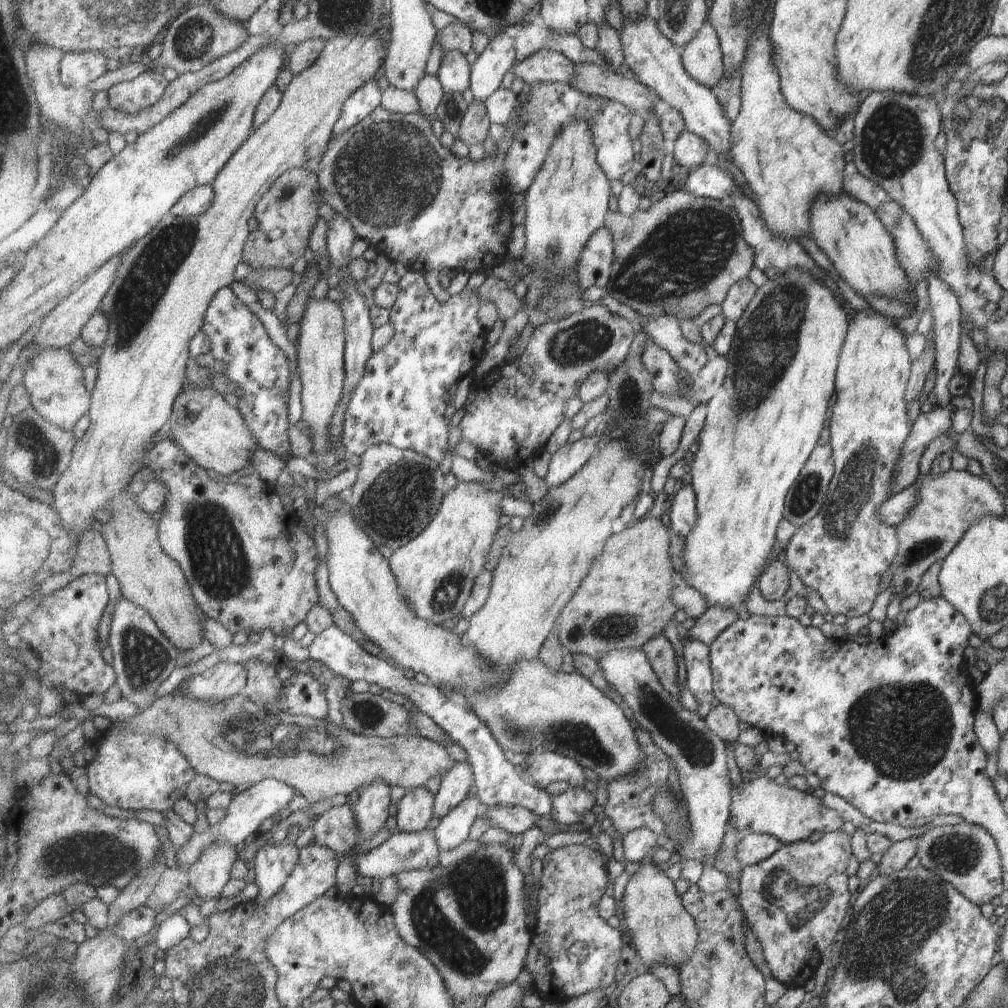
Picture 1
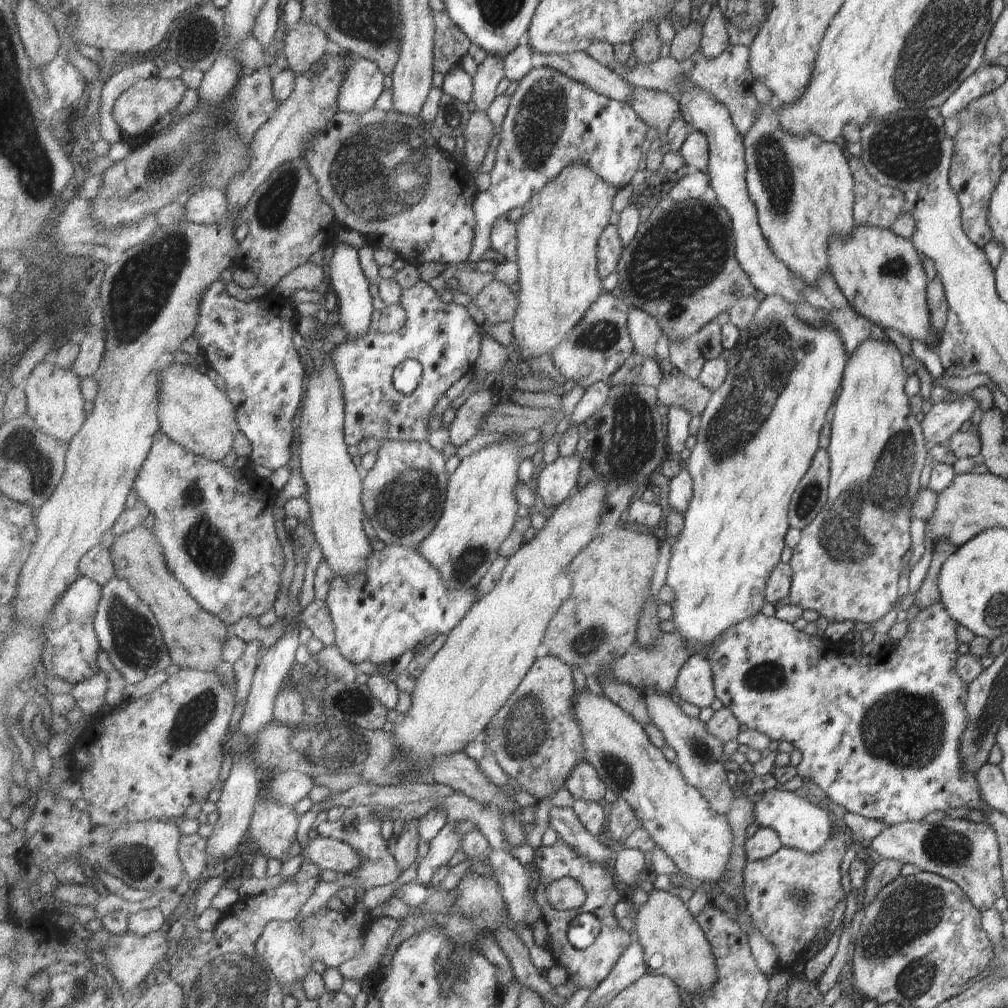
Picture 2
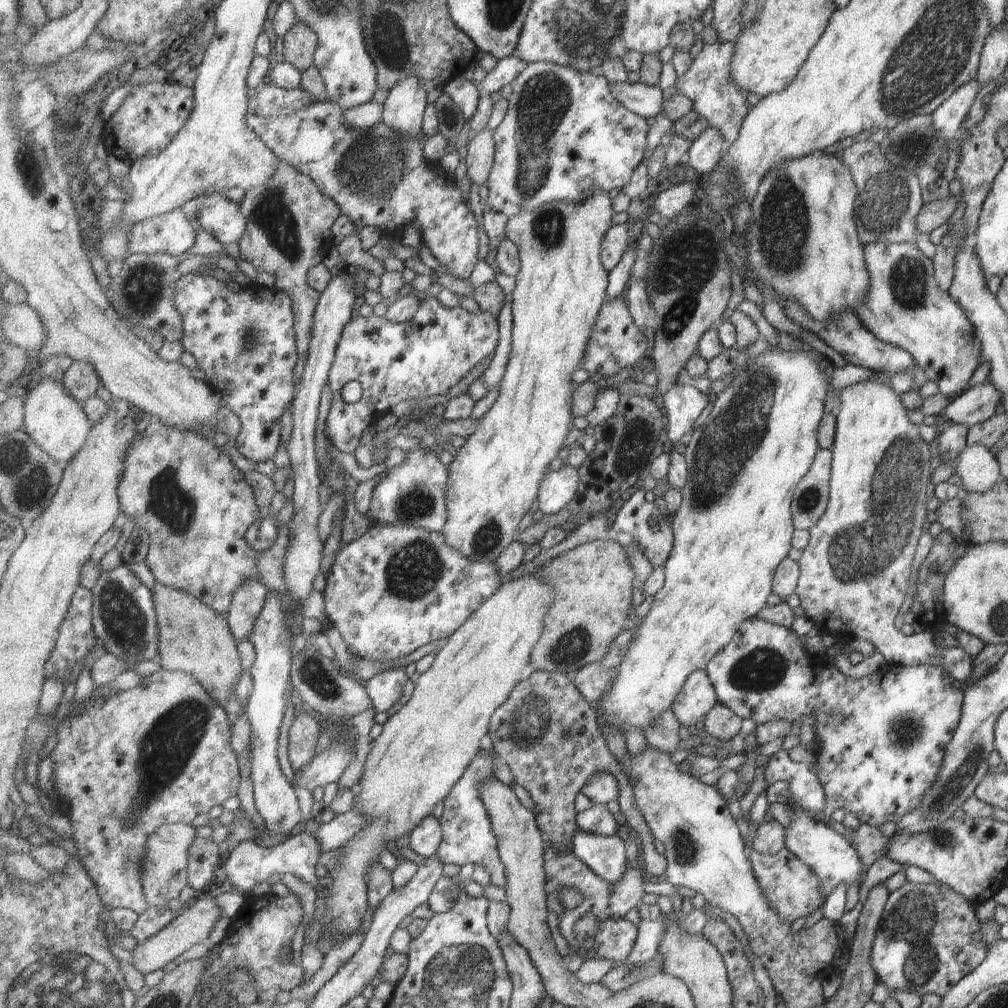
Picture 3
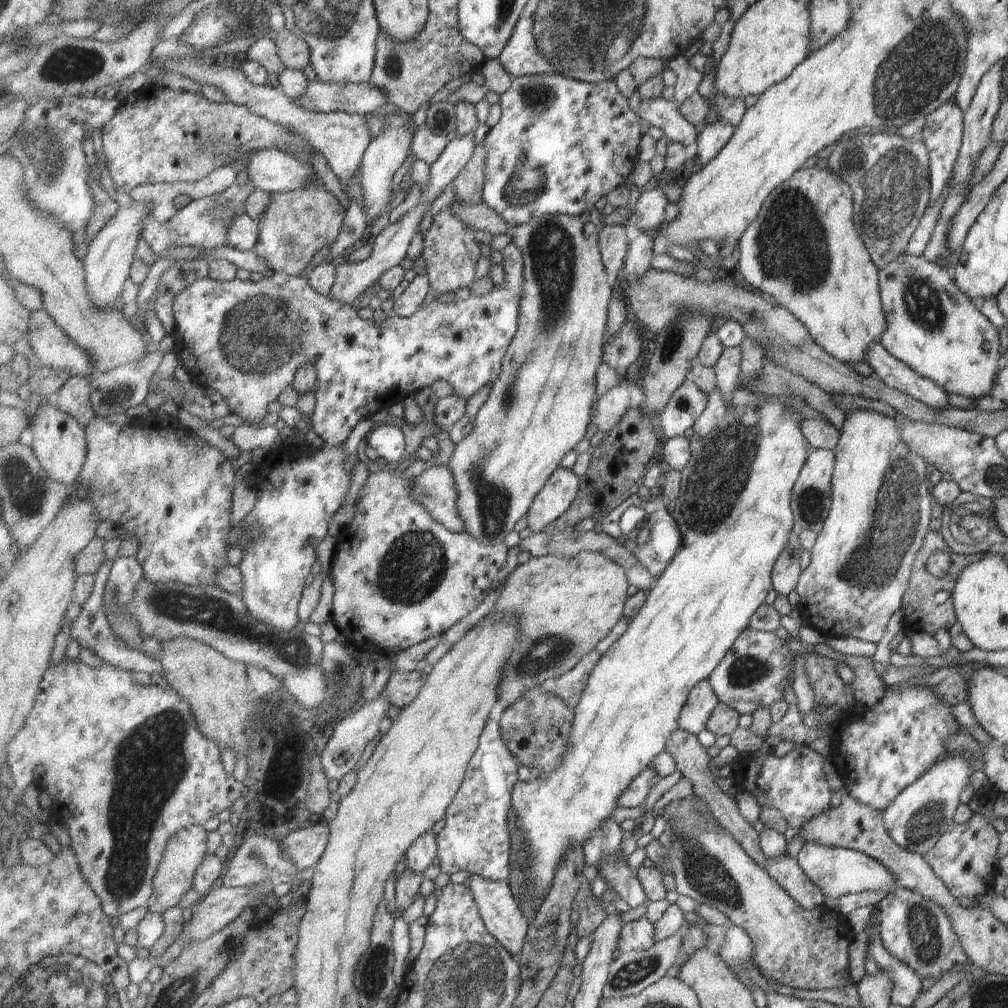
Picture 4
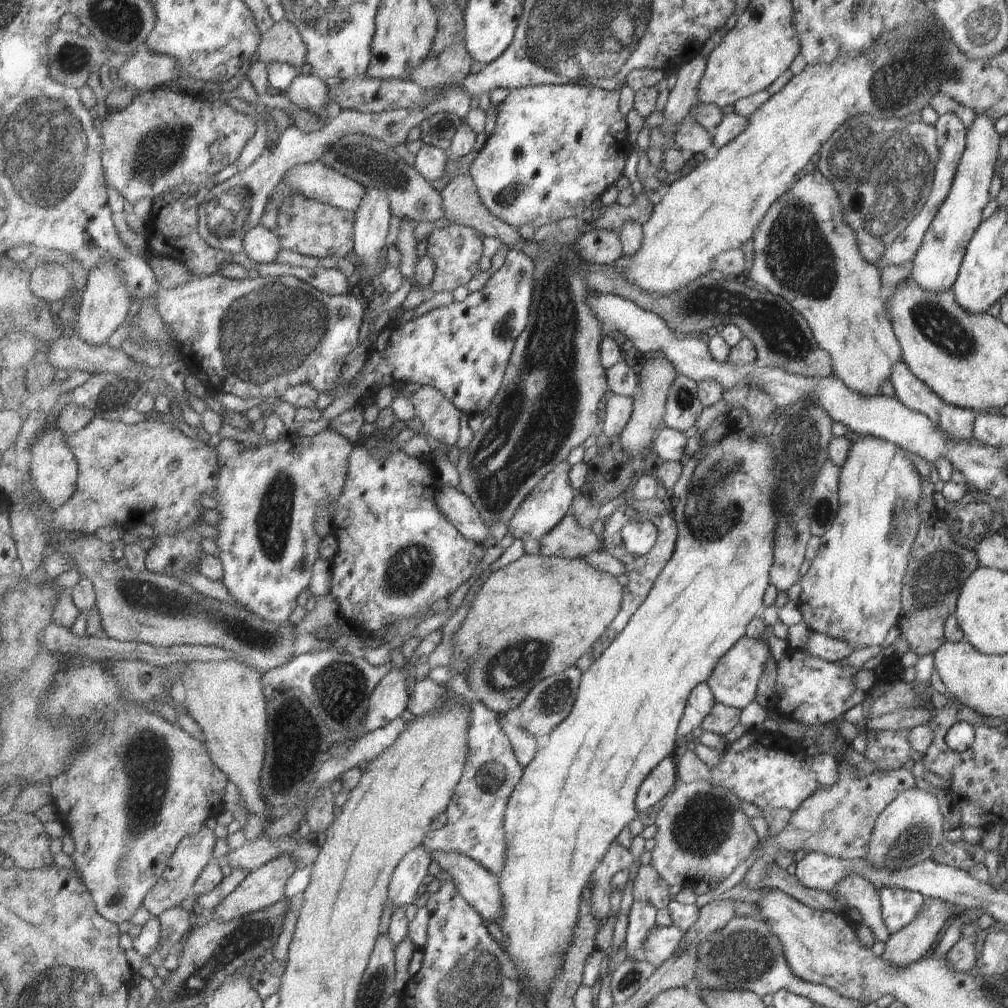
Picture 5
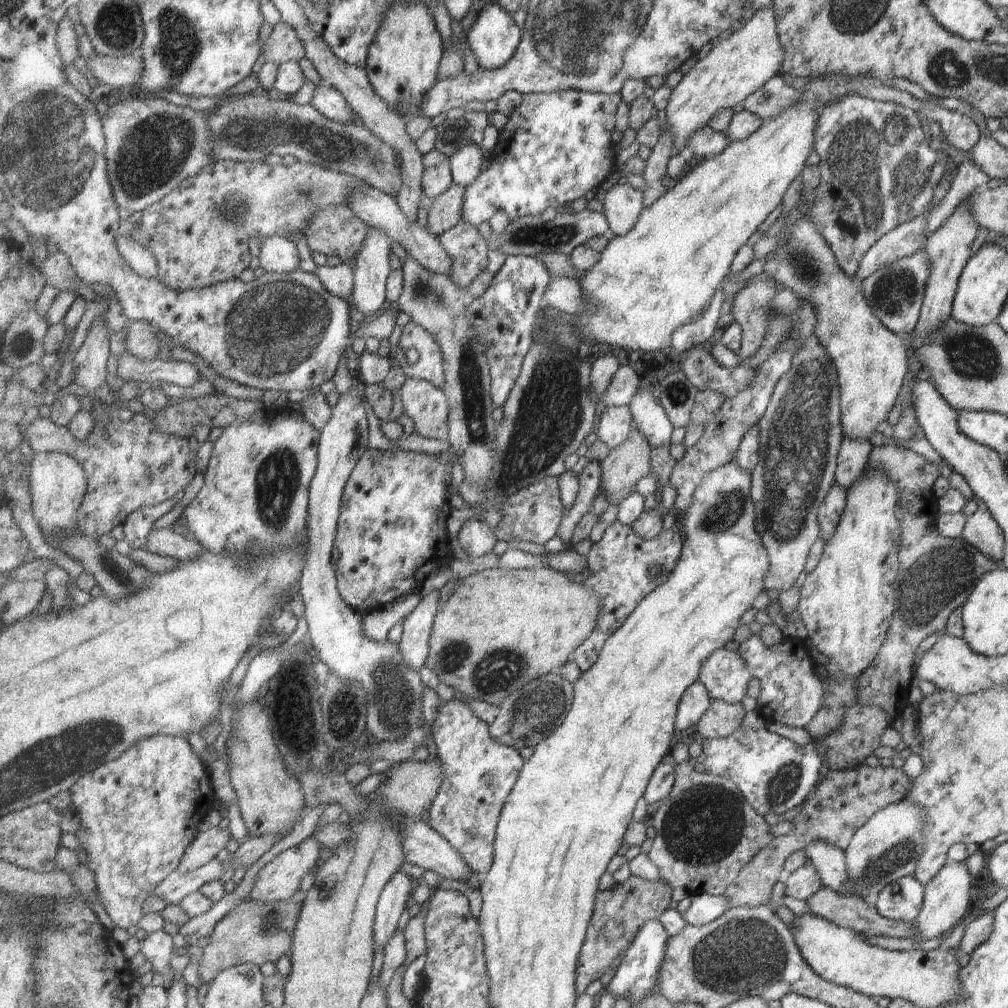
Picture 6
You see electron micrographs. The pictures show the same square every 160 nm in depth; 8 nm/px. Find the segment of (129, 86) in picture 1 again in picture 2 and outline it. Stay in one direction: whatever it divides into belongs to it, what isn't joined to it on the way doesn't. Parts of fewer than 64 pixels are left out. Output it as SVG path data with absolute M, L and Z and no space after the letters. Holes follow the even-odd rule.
M158 77L148 78L136 82L131 88L128 88L121 96L116 98L113 108L113 120L121 130L124 138L139 138L143 141L151 134L151 129L165 112L173 112L181 100L185 98L185 82L176 79L163 79Z

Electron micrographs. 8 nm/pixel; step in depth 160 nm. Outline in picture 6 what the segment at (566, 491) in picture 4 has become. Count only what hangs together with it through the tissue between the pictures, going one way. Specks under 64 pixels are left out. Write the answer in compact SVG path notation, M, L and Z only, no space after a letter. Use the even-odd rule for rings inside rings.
M549 477L541 482L524 488L512 497L495 504L492 508L501 510L502 519L494 528L495 536L499 540L513 541L527 540L535 544L547 544L551 538L558 535L560 524L566 506L562 501L560 477Z

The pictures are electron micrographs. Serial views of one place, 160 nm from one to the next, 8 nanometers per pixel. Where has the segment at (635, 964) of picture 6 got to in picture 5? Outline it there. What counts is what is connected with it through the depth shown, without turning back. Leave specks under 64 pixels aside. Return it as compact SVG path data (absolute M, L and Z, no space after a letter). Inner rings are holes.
M639 900L632 904L630 921L626 930L627 959L642 957L643 944L646 942L648 933L657 925L658 910L648 901Z

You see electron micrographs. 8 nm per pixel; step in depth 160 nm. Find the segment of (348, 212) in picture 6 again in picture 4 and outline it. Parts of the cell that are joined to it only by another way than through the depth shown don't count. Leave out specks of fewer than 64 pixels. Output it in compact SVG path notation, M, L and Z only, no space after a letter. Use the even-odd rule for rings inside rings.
M321 180L308 182L307 186L295 192L274 193L265 213L256 219L261 234L259 244L252 252L265 260L269 272L307 278L305 272L311 266L315 254L339 240L347 214L348 210L344 210L341 202L325 188Z

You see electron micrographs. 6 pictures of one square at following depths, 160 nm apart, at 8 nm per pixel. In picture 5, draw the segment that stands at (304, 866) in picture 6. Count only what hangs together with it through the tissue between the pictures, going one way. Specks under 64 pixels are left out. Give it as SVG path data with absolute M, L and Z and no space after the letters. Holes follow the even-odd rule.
M286 855L265 864L258 870L251 871L245 881L212 911L213 920L231 921L277 905L280 901L285 900L285 884L298 868L295 860Z

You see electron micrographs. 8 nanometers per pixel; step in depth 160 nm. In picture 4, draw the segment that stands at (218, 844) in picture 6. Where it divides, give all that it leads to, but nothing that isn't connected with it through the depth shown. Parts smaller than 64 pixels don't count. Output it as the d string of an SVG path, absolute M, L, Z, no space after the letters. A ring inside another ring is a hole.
M191 826L177 832L167 842L167 850L163 854L163 862L159 866L159 872L154 879L154 892L149 900L149 911L157 914L165 913L167 908L177 907L181 897L189 890L194 890L194 881L197 870L207 858L207 828L205 826Z

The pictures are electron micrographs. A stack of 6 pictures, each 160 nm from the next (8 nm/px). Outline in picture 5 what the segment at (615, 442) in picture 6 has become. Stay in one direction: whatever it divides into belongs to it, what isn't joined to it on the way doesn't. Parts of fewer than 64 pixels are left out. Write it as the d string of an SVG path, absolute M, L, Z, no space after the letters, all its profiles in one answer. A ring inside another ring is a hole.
M610 392L600 432L603 432L607 438L617 436L617 434L621 435L621 432L629 425L633 412L634 402L632 398Z

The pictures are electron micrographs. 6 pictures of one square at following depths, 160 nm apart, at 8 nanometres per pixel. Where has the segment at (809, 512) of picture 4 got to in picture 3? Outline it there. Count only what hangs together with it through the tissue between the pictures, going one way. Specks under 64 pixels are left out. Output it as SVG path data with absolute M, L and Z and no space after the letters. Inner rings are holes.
M817 449L809 470L793 489L791 522L793 528L812 529L827 506L830 475L830 449Z

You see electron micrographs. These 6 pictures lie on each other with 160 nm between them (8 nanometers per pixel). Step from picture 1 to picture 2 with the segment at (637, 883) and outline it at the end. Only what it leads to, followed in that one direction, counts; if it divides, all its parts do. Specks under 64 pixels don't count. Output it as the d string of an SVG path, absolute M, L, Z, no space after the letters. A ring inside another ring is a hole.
M653 889L648 900L643 903L635 914L635 940L639 940L644 948L646 964L653 956L662 956L663 962L659 968L648 969L649 973L671 977L679 988L692 996L693 993L707 992L716 981L717 965L710 941L703 932L687 903L671 892Z

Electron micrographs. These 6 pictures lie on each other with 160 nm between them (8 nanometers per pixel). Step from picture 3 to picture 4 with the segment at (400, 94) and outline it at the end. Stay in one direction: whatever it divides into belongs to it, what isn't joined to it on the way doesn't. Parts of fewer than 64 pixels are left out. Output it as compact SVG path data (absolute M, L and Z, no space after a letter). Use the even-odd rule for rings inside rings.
M401 110L393 112L387 116L385 128L381 136L377 136L365 152L362 166L360 167L361 176L359 184L363 188L363 198L365 198L364 213L367 217L367 224L372 229L372 238L379 231L386 218L386 213L390 210L387 208L391 204L391 180L397 174L397 170L405 164L409 152L413 152L412 145L415 134L415 126L412 123L412 116Z

